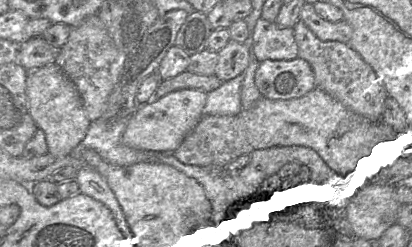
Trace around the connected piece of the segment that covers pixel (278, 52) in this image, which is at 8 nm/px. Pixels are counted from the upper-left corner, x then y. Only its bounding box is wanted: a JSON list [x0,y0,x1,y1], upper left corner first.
[252,18,298,63]

